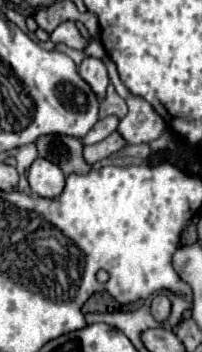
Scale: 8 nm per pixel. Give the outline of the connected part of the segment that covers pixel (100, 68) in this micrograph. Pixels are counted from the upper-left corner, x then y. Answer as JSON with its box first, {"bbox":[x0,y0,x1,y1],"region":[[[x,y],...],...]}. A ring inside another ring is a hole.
{"bbox":[78,57,110,101],"region":[[[86,57],[86,59],[80,63],[78,73],[80,73],[80,77],[94,89],[96,97],[102,101],[102,99],[106,97],[106,87],[108,87],[108,83],[110,83],[104,61],[94,59],[94,57]]]}

